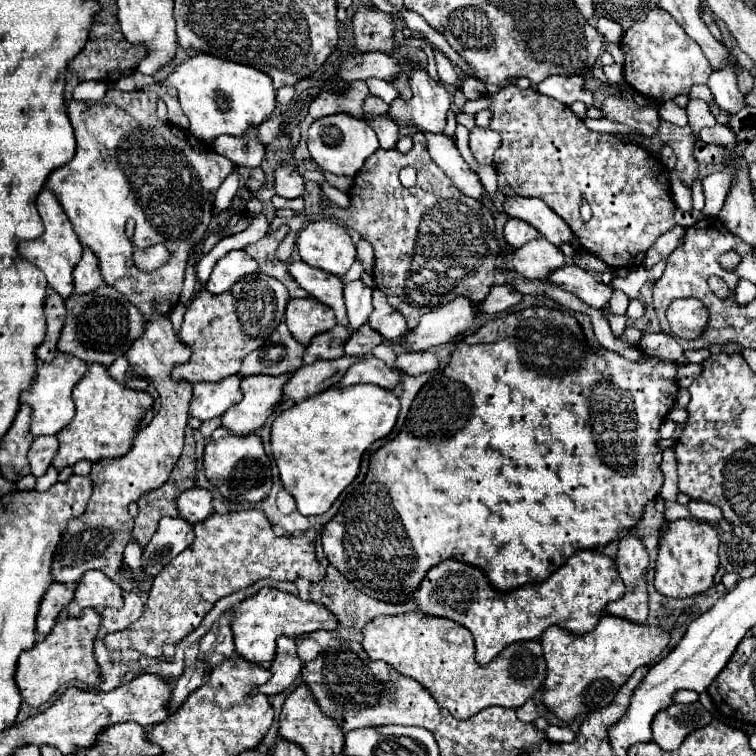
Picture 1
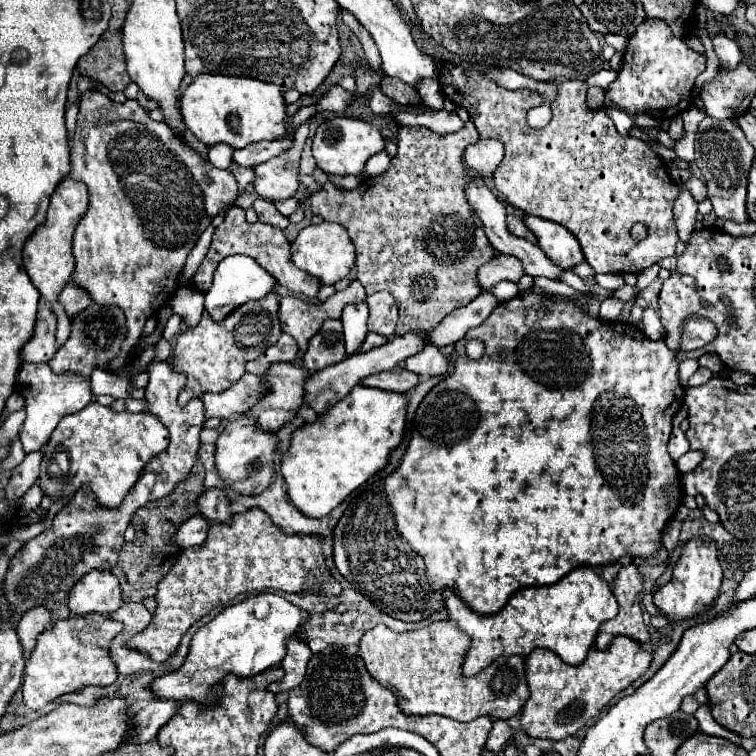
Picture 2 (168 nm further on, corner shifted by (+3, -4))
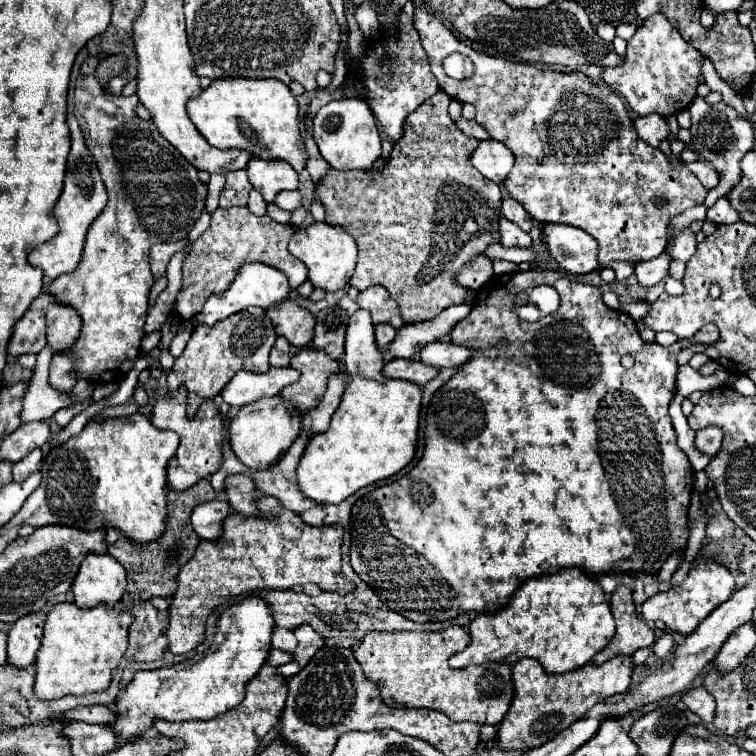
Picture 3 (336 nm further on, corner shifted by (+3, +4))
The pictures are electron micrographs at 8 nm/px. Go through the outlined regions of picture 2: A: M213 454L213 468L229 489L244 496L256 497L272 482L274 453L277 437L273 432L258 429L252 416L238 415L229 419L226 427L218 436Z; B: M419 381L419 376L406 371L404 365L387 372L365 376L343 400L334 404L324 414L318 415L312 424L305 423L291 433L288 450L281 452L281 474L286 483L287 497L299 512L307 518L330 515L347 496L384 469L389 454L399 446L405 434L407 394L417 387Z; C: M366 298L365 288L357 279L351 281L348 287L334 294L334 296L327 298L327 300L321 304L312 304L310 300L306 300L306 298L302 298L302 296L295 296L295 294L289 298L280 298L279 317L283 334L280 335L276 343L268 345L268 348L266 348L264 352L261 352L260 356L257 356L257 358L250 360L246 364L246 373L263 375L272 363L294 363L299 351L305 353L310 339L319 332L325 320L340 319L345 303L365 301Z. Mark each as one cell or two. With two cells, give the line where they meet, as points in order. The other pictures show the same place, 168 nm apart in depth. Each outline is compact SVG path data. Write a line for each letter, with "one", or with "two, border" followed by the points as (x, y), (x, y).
A: one
B: two, border (360, 384), (390, 391), (404, 392), (406, 394)
C: two, border (283, 333), (288, 333), (293, 338), (299, 350)

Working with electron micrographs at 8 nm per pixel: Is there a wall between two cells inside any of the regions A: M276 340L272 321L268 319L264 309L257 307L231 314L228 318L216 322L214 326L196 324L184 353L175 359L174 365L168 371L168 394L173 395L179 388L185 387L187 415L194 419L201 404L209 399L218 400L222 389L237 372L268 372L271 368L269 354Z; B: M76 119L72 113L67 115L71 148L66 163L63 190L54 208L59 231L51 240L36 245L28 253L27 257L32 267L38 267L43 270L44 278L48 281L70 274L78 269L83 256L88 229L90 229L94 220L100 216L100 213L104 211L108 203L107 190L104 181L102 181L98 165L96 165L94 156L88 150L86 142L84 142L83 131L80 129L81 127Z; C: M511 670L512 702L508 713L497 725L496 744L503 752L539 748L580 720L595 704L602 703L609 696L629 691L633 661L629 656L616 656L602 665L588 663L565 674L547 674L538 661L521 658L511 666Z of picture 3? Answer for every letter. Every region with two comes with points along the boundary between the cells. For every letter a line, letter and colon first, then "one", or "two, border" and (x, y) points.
A: one
B: one
C: one

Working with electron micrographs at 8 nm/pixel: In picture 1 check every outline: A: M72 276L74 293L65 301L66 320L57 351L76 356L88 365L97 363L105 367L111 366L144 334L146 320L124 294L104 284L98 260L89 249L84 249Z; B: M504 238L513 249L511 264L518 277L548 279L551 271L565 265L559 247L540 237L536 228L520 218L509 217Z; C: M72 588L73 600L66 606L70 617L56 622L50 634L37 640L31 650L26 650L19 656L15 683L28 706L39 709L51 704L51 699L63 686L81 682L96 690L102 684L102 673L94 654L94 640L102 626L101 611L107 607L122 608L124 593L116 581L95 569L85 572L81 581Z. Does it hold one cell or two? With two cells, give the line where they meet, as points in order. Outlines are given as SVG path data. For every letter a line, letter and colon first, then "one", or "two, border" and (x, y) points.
A: two, border (103, 284), (87, 293), (73, 293)
B: two, border (540, 237), (531, 239), (520, 247), (513, 249)
C: two, border (100, 612), (97, 609), (86, 608), (78, 616), (70, 617)

